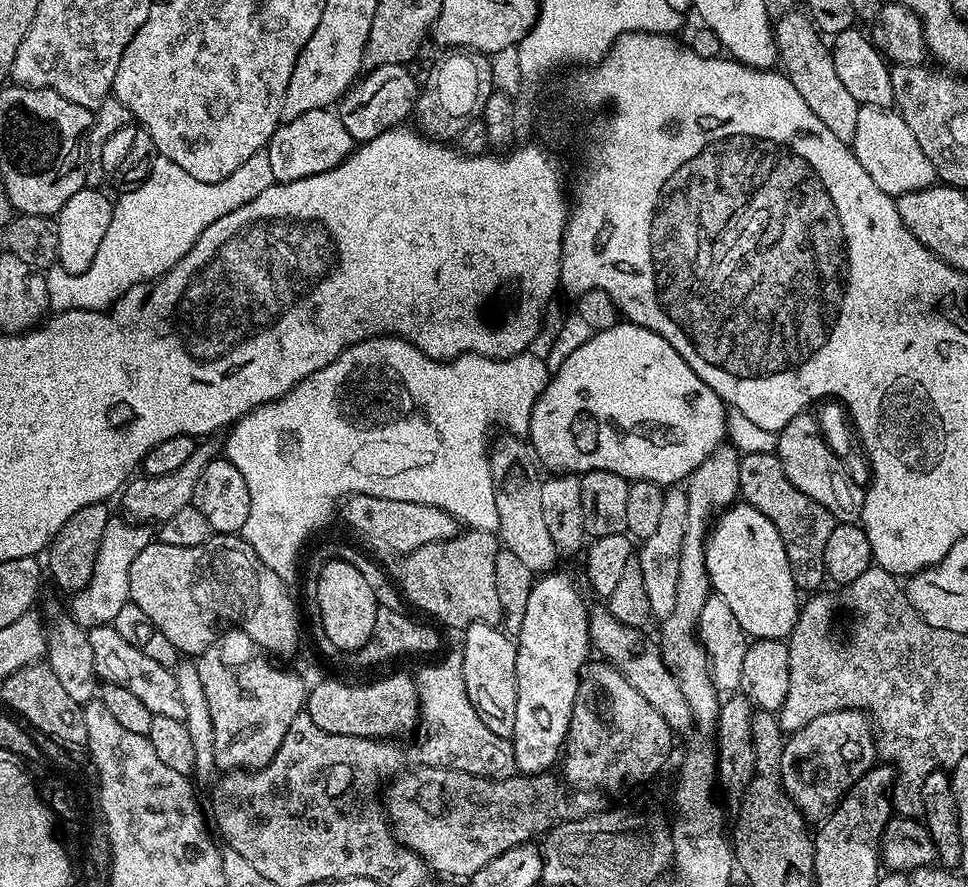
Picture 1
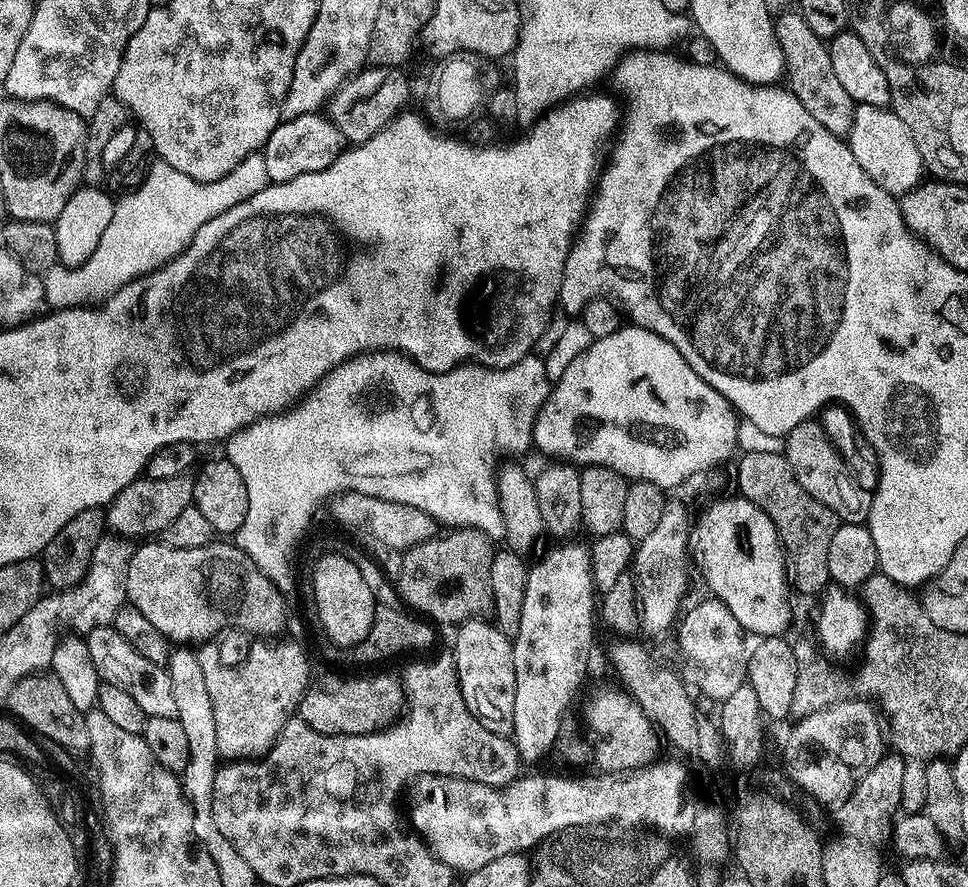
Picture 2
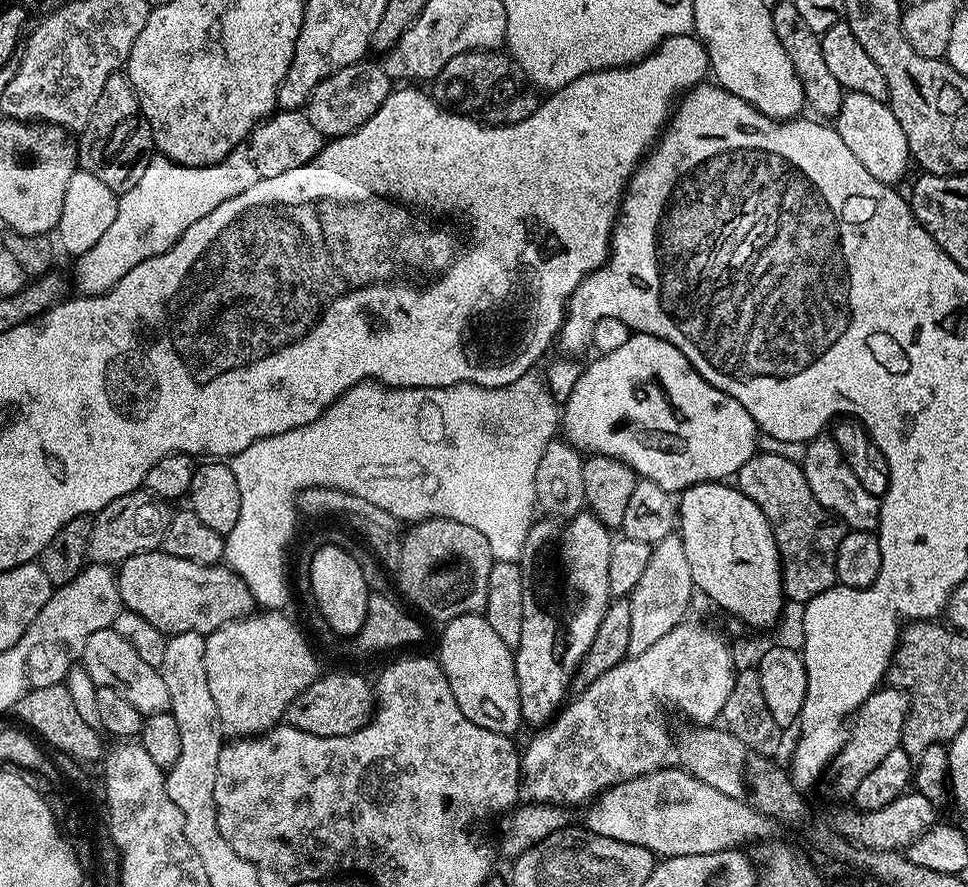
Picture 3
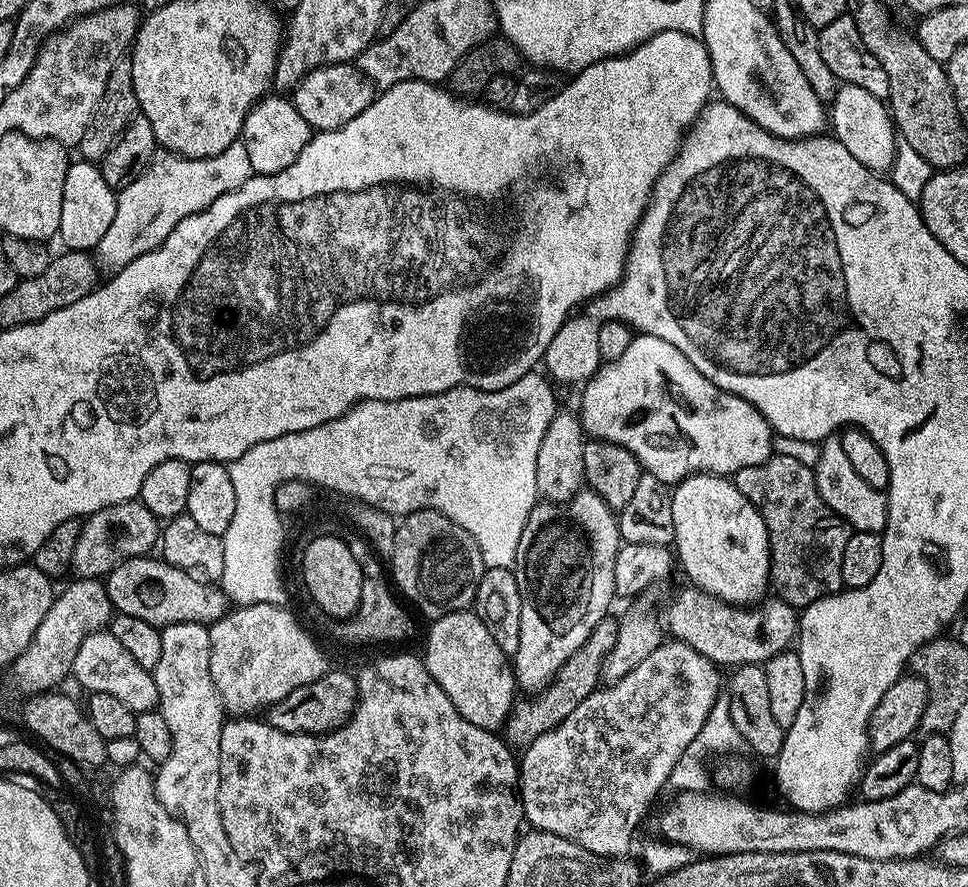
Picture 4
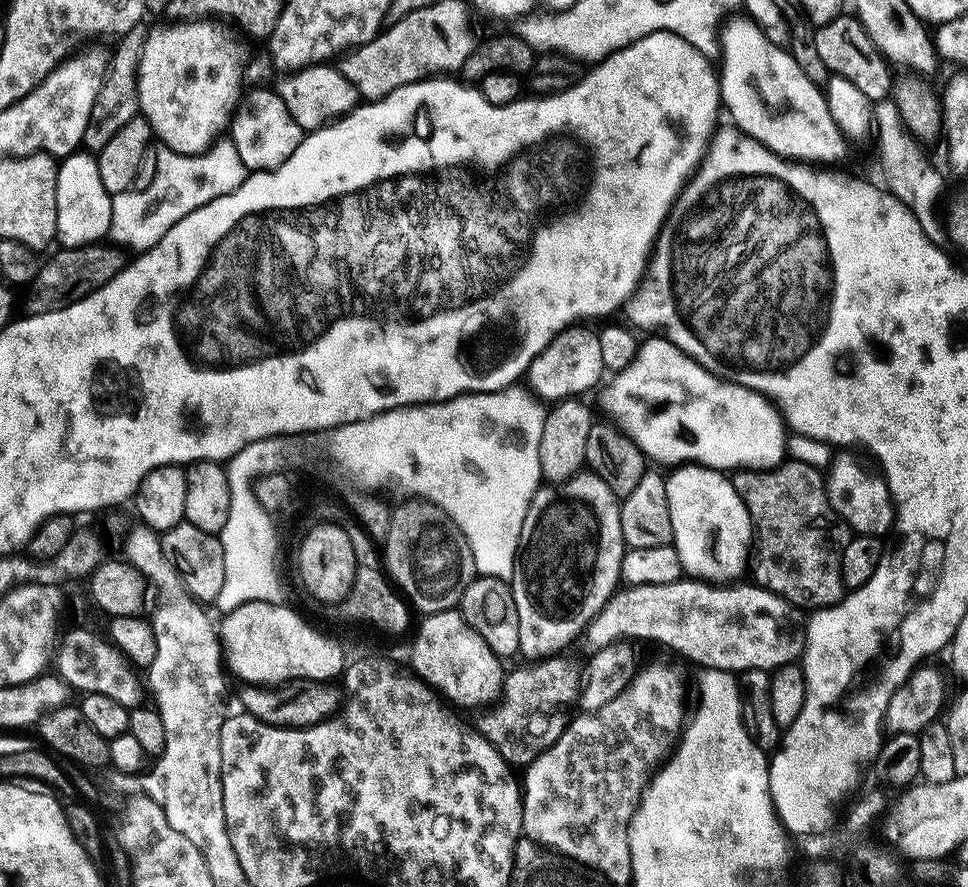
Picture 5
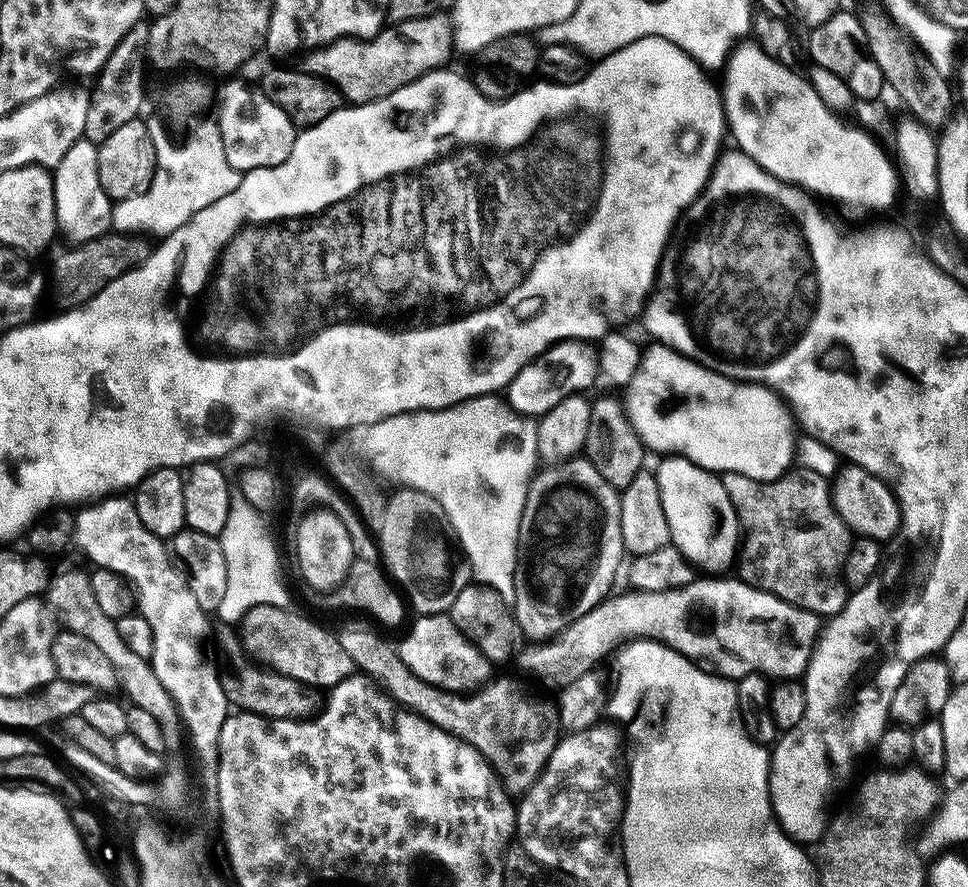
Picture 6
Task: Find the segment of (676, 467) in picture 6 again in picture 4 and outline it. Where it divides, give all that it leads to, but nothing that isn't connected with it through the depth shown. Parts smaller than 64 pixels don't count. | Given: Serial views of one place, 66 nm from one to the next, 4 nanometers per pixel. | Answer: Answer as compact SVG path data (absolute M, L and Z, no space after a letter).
M697 474L688 476L685 480L681 480L679 484L671 489L672 493L672 509L674 510L674 556L684 567L684 572L689 576L691 583L697 588L701 588L703 592L709 592L711 596L716 596L720 600L725 600L727 604L739 604L741 606L755 606L765 599L766 593L770 588L770 566L772 559L770 558L770 546L768 545L768 531L762 522L762 518L758 514L758 510L749 500L743 496L735 486L731 479L725 478L720 474Z

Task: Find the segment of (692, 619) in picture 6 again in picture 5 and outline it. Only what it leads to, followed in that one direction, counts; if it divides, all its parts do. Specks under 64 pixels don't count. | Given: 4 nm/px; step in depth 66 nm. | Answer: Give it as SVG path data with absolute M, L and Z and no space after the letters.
M681 578L658 586L625 587L625 592L620 590L613 594L606 607L592 619L590 633L592 632L593 645L612 646L623 641L620 640L623 636L634 636L638 640L657 640L658 643L681 652L686 659L701 664L701 669L733 674L741 674L751 668L771 673L784 664L797 663L804 654L806 631L801 613L767 588L744 583L717 586L695 578Z

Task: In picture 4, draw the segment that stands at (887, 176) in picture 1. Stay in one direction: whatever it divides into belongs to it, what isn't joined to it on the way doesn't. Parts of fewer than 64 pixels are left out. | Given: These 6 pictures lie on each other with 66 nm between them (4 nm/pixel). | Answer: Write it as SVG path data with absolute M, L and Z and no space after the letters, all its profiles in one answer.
M840 84L836 90L836 97L830 101L830 129L831 135L862 166L877 174L884 174L891 169L898 143L898 133L890 115L890 108L885 101L874 98L874 94L862 90L862 86Z

